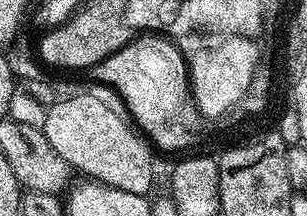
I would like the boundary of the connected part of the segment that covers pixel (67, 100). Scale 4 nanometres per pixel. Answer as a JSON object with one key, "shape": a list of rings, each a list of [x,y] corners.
{"shape":[[[84,90],[81,96],[65,95],[56,104],[47,105],[43,132],[70,168],[89,181],[139,196],[151,193],[153,149],[149,141],[128,120],[117,118],[105,104],[98,102],[91,91]]]}

